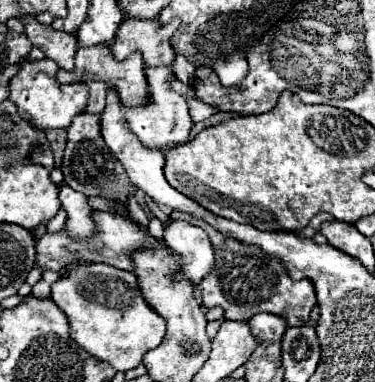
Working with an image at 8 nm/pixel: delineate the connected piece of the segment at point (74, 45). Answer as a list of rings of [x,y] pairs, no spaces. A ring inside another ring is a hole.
[[[20,17],[28,39],[40,47],[48,59],[56,61],[62,69],[74,69],[74,55],[78,51],[78,39],[74,33],[62,33],[54,27],[46,27],[36,17]]]

